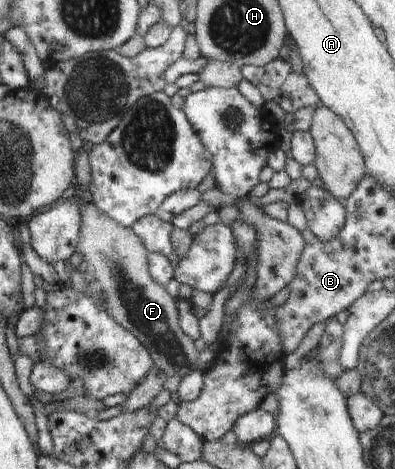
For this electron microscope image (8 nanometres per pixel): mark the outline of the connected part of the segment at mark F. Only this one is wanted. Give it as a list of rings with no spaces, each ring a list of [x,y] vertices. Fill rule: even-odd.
[[[74,184],[71,191],[66,194],[73,200],[77,199],[80,205],[82,218],[80,219],[80,242],[76,245],[77,253],[81,253],[84,266],[97,279],[100,289],[104,294],[103,302],[107,303],[107,313],[124,328],[129,330],[152,355],[153,361],[169,376],[180,375],[181,378],[193,370],[193,367],[200,363],[197,361],[198,350],[193,345],[193,340],[185,335],[185,332],[178,326],[178,311],[176,301],[171,297],[162,285],[156,284],[149,275],[148,254],[143,242],[131,229],[120,226],[114,219],[111,219],[105,212],[102,212],[94,201],[89,199],[87,187]]]

